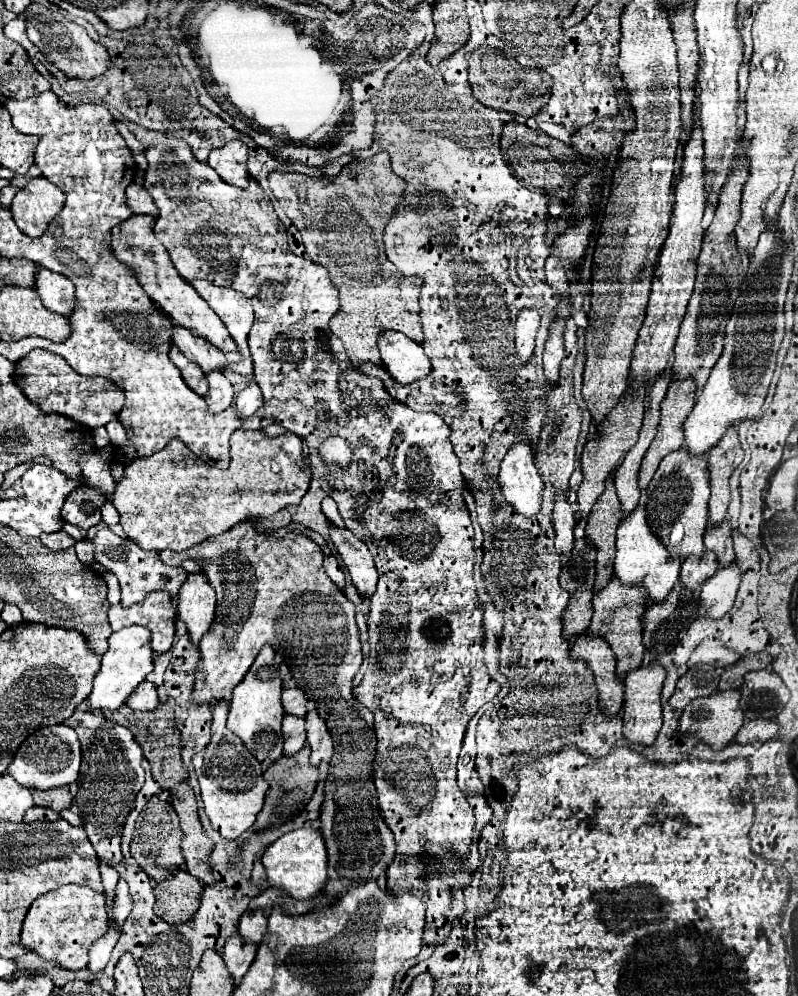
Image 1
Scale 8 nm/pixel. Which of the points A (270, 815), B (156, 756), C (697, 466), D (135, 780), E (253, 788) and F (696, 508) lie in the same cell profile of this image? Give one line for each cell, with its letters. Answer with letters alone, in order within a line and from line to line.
A
B
C F
D
E

